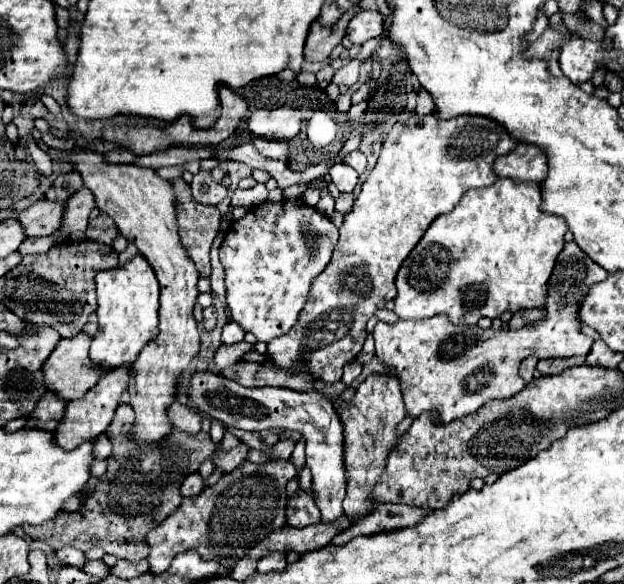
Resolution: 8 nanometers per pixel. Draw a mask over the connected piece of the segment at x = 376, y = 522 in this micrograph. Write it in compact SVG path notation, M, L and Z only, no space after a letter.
M382 503L376 507L376 511L364 519L360 519L360 523L348 527L344 533L336 535L336 539L332 539L334 545L344 545L350 539L358 537L358 535L376 535L376 533L384 533L384 531L394 531L394 529L402 529L402 527L412 527L418 525L426 515L434 513L434 509L430 507L410 507L410 505L402 505L402 503Z

